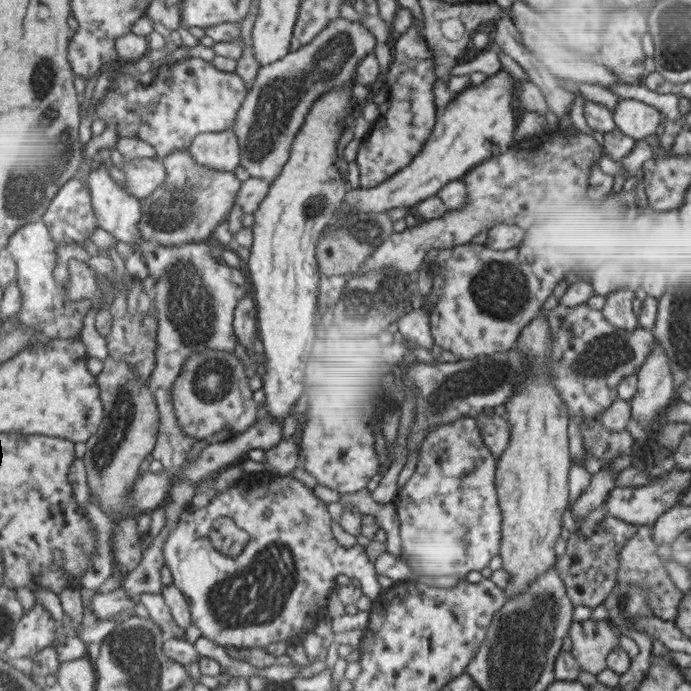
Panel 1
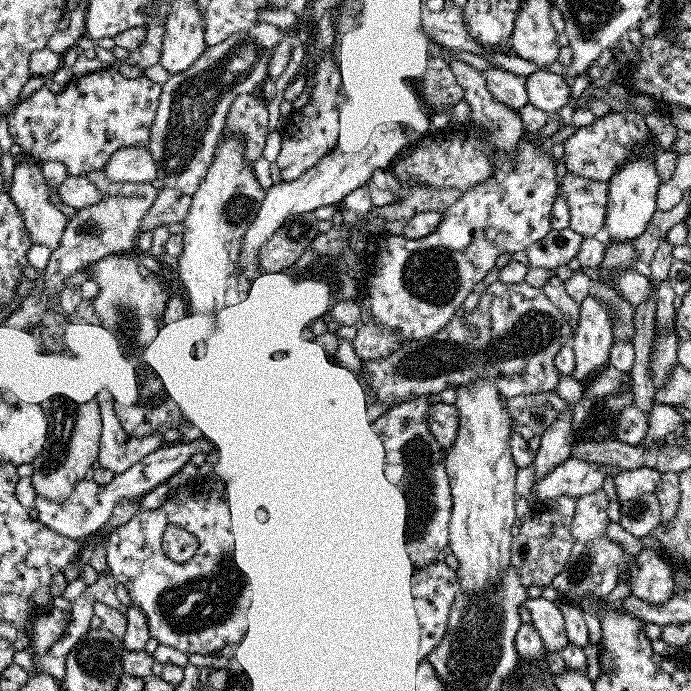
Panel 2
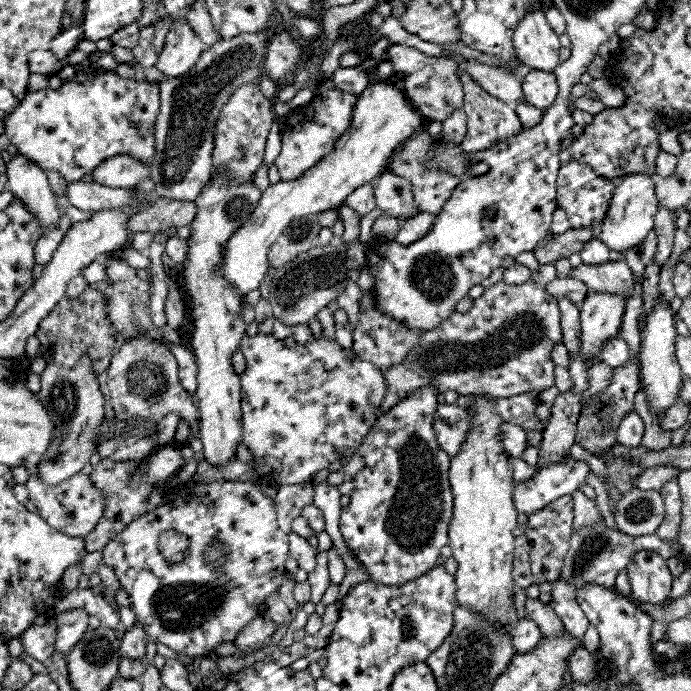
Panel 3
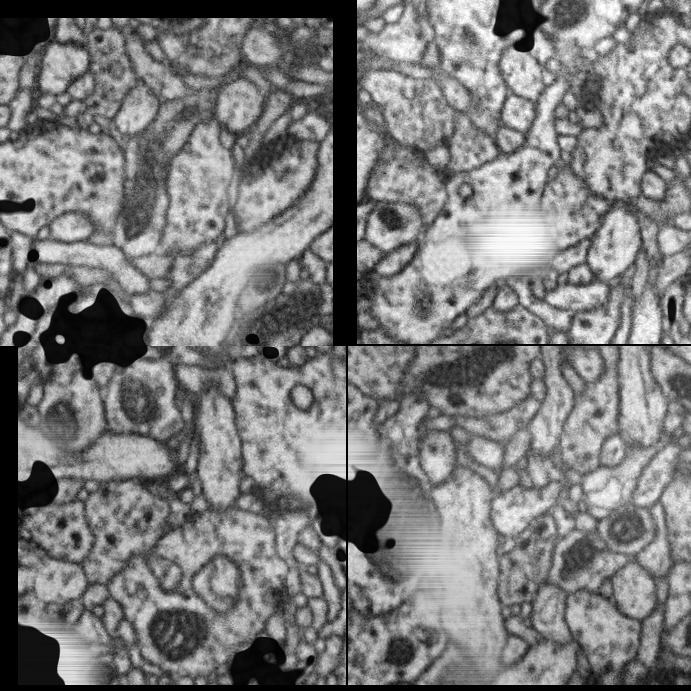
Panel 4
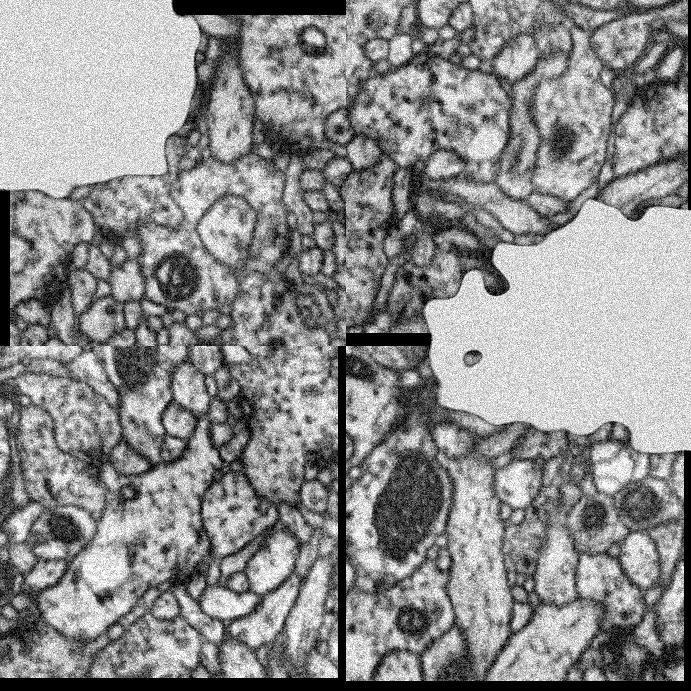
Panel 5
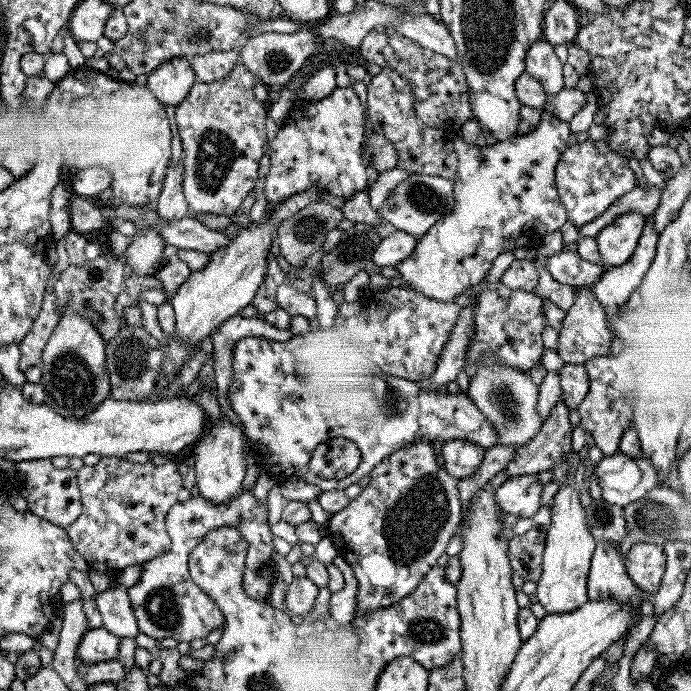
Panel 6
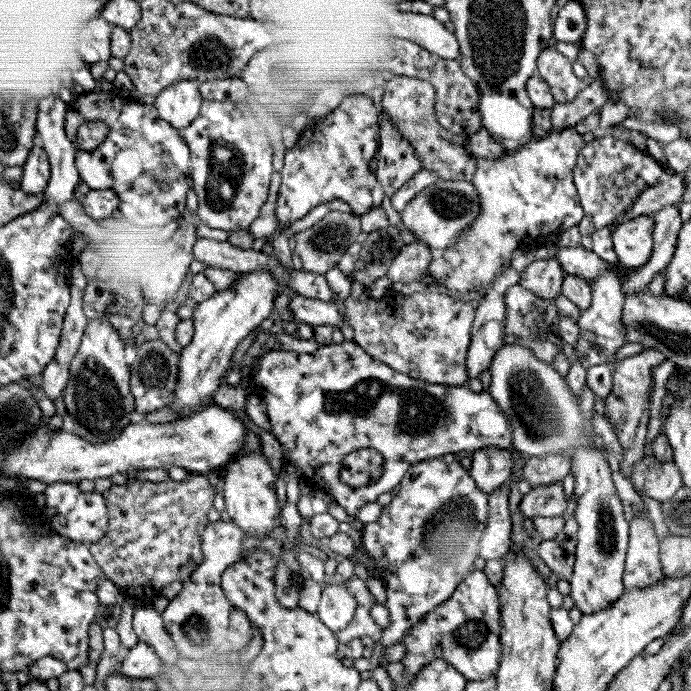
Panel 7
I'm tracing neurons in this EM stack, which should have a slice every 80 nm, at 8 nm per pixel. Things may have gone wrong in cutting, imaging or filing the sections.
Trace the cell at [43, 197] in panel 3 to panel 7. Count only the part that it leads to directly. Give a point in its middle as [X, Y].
[35, 177]

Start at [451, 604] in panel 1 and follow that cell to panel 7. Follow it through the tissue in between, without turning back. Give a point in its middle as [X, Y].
[466, 631]

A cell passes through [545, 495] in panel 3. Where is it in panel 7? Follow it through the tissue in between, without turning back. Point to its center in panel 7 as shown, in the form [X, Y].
[541, 502]

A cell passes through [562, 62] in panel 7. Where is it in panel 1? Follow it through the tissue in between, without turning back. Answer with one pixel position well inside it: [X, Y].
[621, 52]

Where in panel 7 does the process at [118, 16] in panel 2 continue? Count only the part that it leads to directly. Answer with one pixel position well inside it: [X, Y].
[93, 40]

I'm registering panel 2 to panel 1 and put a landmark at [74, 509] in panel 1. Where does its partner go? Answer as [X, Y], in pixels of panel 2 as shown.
[24, 528]

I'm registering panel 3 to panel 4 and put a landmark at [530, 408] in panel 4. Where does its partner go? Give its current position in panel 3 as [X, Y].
[549, 389]

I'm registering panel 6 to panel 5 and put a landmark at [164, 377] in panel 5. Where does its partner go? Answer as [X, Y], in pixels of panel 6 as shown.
[517, 45]

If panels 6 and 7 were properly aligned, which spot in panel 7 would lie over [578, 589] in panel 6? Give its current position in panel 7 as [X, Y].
[613, 587]

